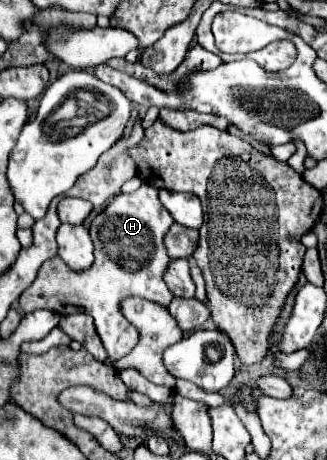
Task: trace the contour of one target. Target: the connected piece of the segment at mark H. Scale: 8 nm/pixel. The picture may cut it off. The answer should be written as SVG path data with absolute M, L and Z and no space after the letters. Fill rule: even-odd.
M142 184L132 194L118 194L100 214L94 216L90 224L90 236L96 256L92 268L88 268L86 272L74 272L58 255L52 260L46 260L36 280L22 292L20 308L24 312L32 312L36 308L52 310L52 304L62 304L84 310L94 318L96 332L108 352L108 360L120 360L138 342L138 334L120 312L120 300L138 296L168 306L174 298L162 278L170 264L164 236L168 234L168 228L172 224L172 216L158 200L158 188Z

